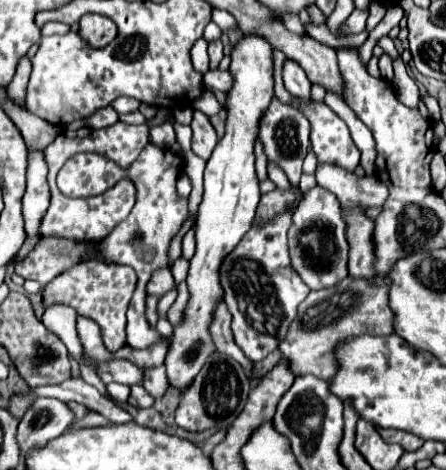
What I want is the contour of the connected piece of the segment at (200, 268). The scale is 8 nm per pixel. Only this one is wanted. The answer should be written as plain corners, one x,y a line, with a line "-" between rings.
259,34
241,36
231,50
229,72
233,76
233,86
229,88
225,98
225,136
219,140
211,158
207,160
205,194
195,222
197,252
191,258
191,268
187,276
191,300
185,310
183,324
175,326
175,334
171,338
173,346
165,356
169,384
177,388
187,388
201,370
201,366
207,362
209,354
215,352
213,340
209,336
209,324
213,320
217,300
223,298
219,284
219,266
251,228
255,210
261,200
259,180
255,176
253,148
259,136
261,116
269,108
269,100
273,100
273,46
269,44
269,40
261,38

